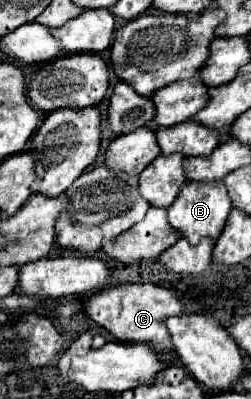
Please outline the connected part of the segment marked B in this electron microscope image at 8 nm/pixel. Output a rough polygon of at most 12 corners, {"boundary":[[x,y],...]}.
{"boundary":[[222,180],[182,186],[168,222],[190,242],[218,238],[232,200]]}

